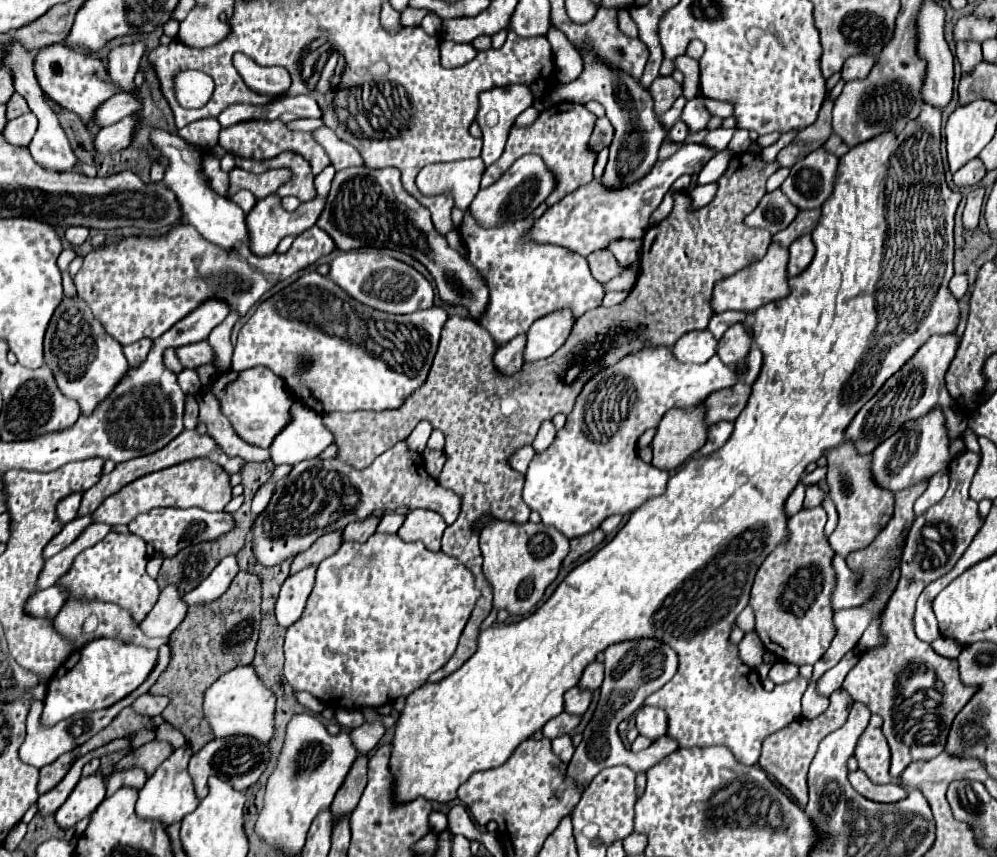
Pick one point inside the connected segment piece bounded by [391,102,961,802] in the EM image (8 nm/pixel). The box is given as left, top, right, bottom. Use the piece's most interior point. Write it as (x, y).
(681, 569)

